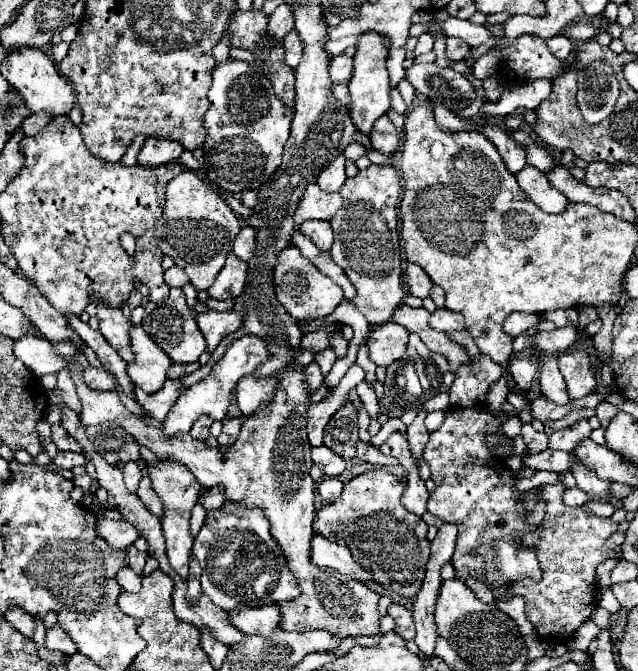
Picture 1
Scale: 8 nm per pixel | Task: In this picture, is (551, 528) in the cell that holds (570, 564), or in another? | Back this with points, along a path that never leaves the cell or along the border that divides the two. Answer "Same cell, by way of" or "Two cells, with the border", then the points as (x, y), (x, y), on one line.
Same cell, by way of (567, 552), (551, 540)

